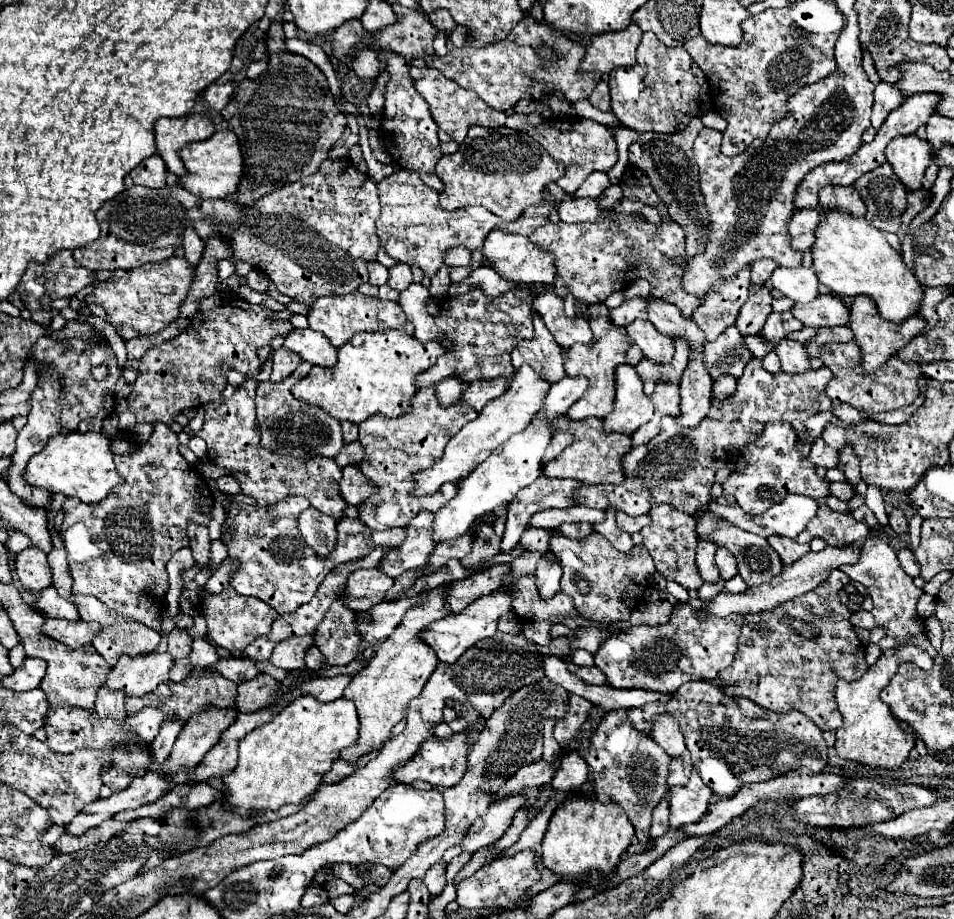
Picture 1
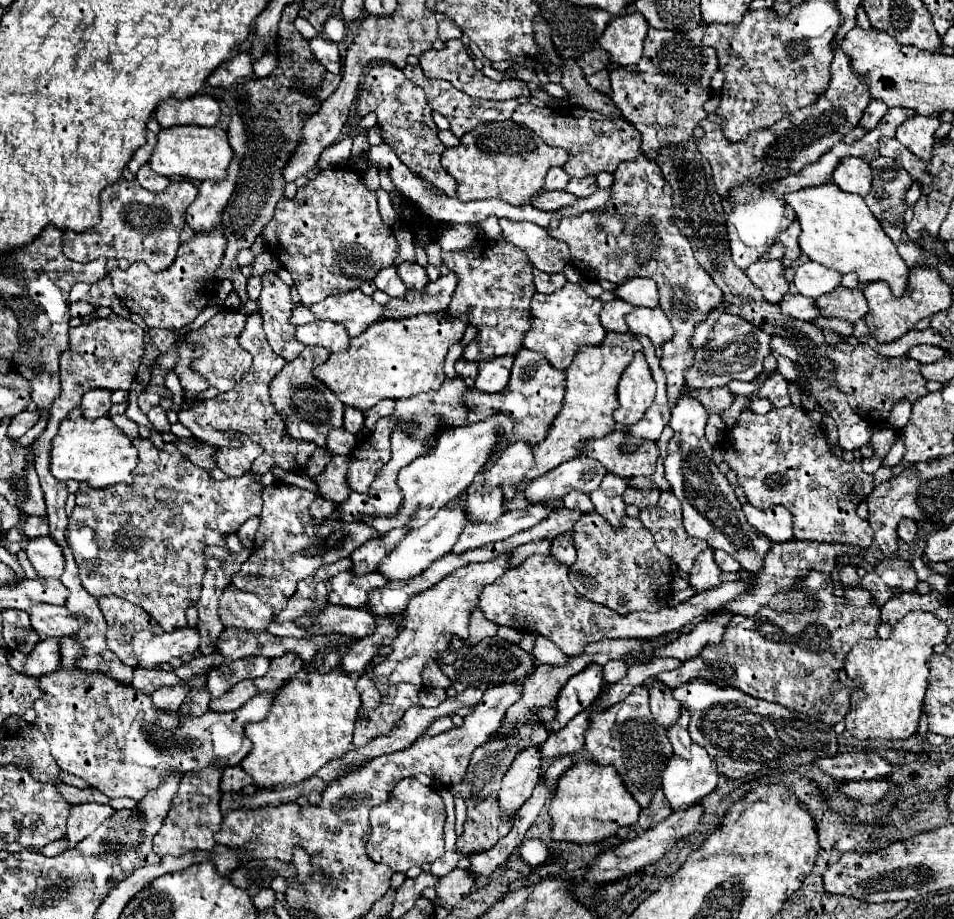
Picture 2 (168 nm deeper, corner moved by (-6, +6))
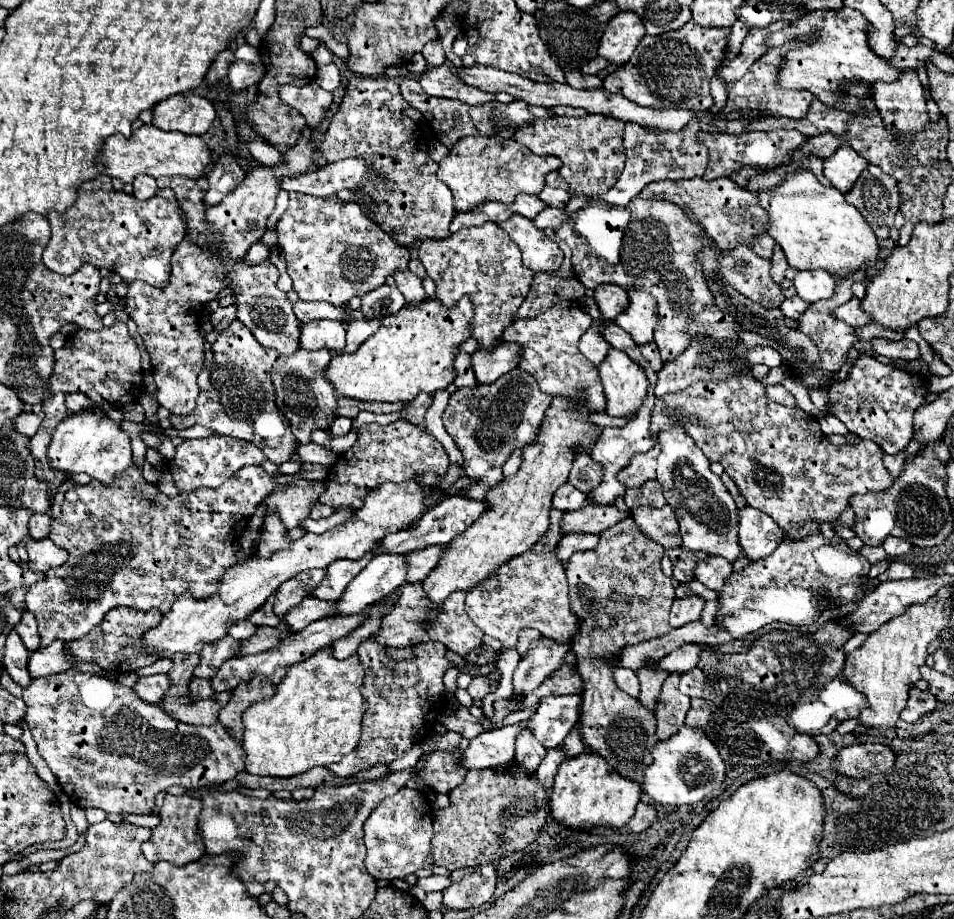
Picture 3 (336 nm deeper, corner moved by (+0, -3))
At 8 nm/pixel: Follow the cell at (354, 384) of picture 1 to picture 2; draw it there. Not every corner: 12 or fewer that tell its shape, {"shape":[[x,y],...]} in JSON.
{"shape":[[467,315],[379,321],[313,369],[343,405],[437,391]]}

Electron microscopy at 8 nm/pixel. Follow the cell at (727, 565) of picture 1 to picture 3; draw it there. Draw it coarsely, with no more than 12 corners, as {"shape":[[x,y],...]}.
{"shape":[[719,556],[697,562],[693,576],[721,592],[733,564]]}

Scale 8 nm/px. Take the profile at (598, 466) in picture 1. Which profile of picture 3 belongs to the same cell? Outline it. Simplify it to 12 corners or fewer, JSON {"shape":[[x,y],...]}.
{"shape":[[659,444],[639,452],[621,470],[627,488],[641,488],[655,478]]}

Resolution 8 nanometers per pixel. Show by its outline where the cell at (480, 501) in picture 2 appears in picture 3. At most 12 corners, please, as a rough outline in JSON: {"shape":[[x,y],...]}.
{"shape":[[521,368],[449,396],[471,500],[537,438],[551,396]]}

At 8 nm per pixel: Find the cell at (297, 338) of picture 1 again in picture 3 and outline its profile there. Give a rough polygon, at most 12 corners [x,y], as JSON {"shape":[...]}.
{"shape":[[313,320],[301,326],[301,348],[345,348],[345,324]]}

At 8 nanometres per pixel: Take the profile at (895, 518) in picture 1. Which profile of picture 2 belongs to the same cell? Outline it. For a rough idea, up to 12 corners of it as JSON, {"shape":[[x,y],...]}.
{"shape":[[901,519],[897,535],[907,543],[915,541],[917,525]]}

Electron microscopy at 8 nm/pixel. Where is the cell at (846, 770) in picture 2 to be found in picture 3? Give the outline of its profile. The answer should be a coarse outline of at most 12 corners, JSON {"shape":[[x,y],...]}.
{"shape":[[881,742],[843,748],[833,770],[851,778],[885,772],[895,754]]}

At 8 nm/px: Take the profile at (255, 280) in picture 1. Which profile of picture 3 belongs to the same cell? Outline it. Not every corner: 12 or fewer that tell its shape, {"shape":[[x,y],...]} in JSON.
{"shape":[[235,304],[217,308],[211,324],[217,332],[227,328],[237,316]]}

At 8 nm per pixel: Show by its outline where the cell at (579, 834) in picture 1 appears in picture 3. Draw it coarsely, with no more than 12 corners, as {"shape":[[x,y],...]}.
{"shape":[[599,754],[563,760],[551,816],[625,826],[641,786]]}

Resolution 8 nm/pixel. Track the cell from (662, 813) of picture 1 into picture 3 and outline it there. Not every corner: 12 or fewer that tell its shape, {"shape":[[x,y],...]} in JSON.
{"shape":[[637,804],[625,832],[643,832],[657,820],[651,804]]}

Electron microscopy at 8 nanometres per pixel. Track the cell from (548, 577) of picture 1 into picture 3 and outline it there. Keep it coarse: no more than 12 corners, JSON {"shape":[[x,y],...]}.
{"shape":[[565,534],[557,558],[565,564],[579,548],[595,548],[599,534]]}

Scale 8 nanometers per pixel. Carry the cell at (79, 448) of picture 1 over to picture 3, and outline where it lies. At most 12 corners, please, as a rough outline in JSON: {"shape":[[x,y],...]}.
{"shape":[[77,412],[49,444],[53,468],[109,482],[131,438],[101,412]]}

